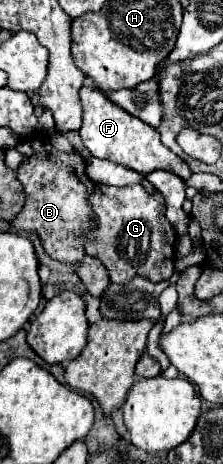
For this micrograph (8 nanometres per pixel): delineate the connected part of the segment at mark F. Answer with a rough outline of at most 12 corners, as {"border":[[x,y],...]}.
{"border":[[81,88],[79,136],[95,158],[141,174],[189,166],[159,132],[113,104]]}

